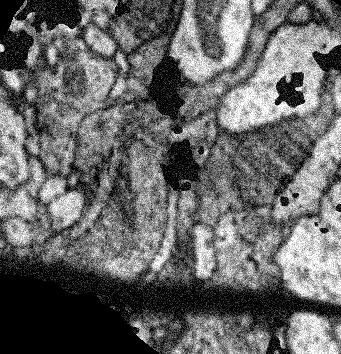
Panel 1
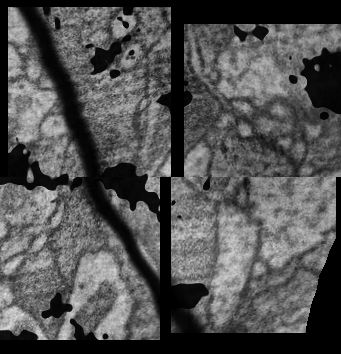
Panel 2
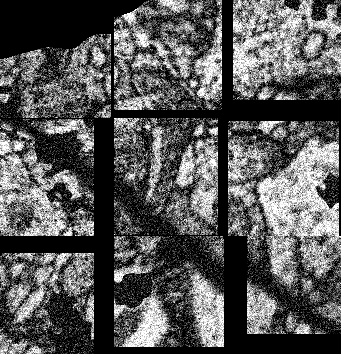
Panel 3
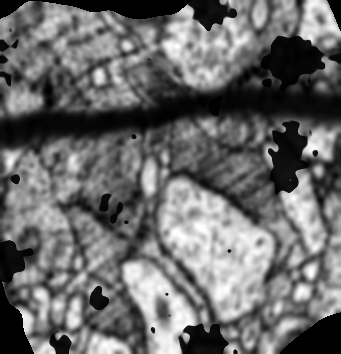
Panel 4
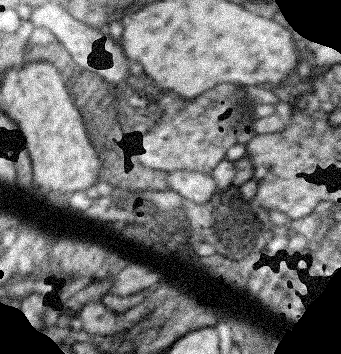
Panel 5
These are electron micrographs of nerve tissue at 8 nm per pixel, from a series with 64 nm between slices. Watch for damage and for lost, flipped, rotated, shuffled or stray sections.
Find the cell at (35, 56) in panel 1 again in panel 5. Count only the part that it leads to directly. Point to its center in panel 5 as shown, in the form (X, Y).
(32, 313)

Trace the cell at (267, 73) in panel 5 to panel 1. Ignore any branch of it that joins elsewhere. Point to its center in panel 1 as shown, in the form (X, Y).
(330, 257)

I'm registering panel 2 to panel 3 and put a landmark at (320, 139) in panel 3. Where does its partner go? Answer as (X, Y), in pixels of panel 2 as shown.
(333, 162)

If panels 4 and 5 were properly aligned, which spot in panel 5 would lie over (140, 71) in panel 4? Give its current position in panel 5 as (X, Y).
(253, 241)

